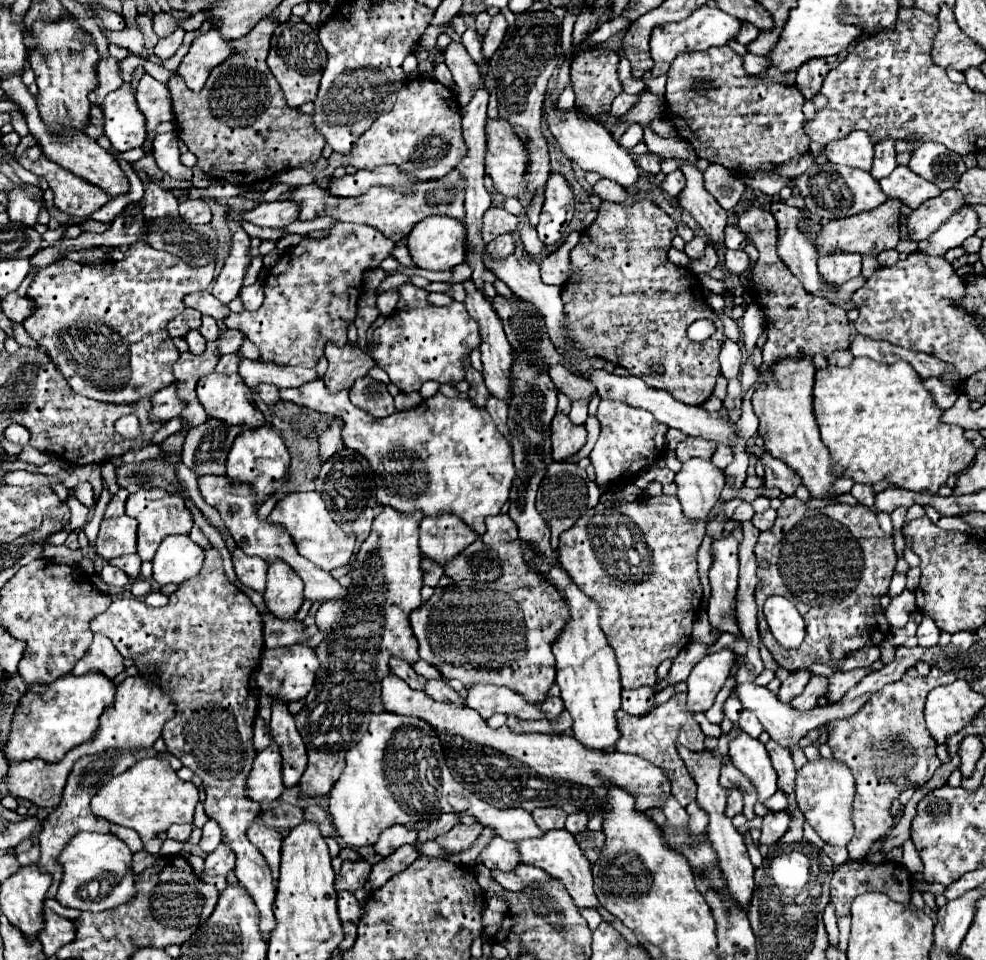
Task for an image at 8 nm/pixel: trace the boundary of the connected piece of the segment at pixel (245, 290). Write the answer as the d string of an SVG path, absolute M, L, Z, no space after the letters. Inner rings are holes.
M255 282L251 286L243 286L239 294L245 310L257 310L263 304L263 284Z

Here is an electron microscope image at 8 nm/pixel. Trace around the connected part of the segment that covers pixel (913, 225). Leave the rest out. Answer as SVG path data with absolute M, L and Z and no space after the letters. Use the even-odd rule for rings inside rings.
M951 188L945 190L939 198L927 200L923 206L913 210L913 214L907 218L907 228L911 232L911 240L919 242L927 238L927 234L935 232L953 212L959 212L965 206L965 198L959 194L959 190Z

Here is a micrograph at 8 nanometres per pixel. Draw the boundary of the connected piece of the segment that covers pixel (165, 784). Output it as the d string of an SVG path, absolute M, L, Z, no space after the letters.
M143 758L139 760L135 766L131 766L127 772L111 778L93 798L91 798L90 807L97 816L115 822L119 826L127 826L133 828L135 832L139 832L139 836L145 842L144 849L149 854L160 854L162 841L157 838L159 832L167 832L167 828L171 824L183 824L183 822L193 822L193 814L195 814L195 806L199 802L199 790L193 782L185 782L177 776L177 772L169 766L167 760L163 758Z

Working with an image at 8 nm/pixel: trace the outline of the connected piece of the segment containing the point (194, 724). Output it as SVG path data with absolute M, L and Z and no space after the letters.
M215 546L205 548L205 562L199 576L179 584L179 588L169 594L169 602L163 608L147 608L137 598L119 598L113 600L109 610L97 614L91 620L91 630L105 634L111 638L115 648L121 652L123 658L131 658L141 676L147 676L151 684L159 686L169 694L175 702L175 718L167 722L163 732L163 740L167 750L177 756L183 766L193 770L203 786L205 786L205 812L209 818L215 818L223 830L223 844L229 846L237 854L235 874L239 884L247 888L251 898L255 900L261 912L261 932L263 938L269 938L271 930L275 928L273 918L273 902L275 902L275 886L271 880L271 870L259 850L247 838L247 826L251 826L257 816L261 814L259 802L253 802L245 794L247 776L251 772L255 760L253 748L253 722L259 710L259 686L257 686L257 672L261 654L265 650L263 644L263 620L255 604L249 600L247 594L239 592L223 572L223 558Z

